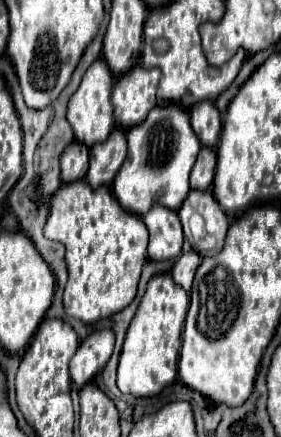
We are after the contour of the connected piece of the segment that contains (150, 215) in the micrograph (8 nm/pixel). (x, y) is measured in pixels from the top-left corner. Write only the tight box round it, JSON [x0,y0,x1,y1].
[143,206,183,260]

